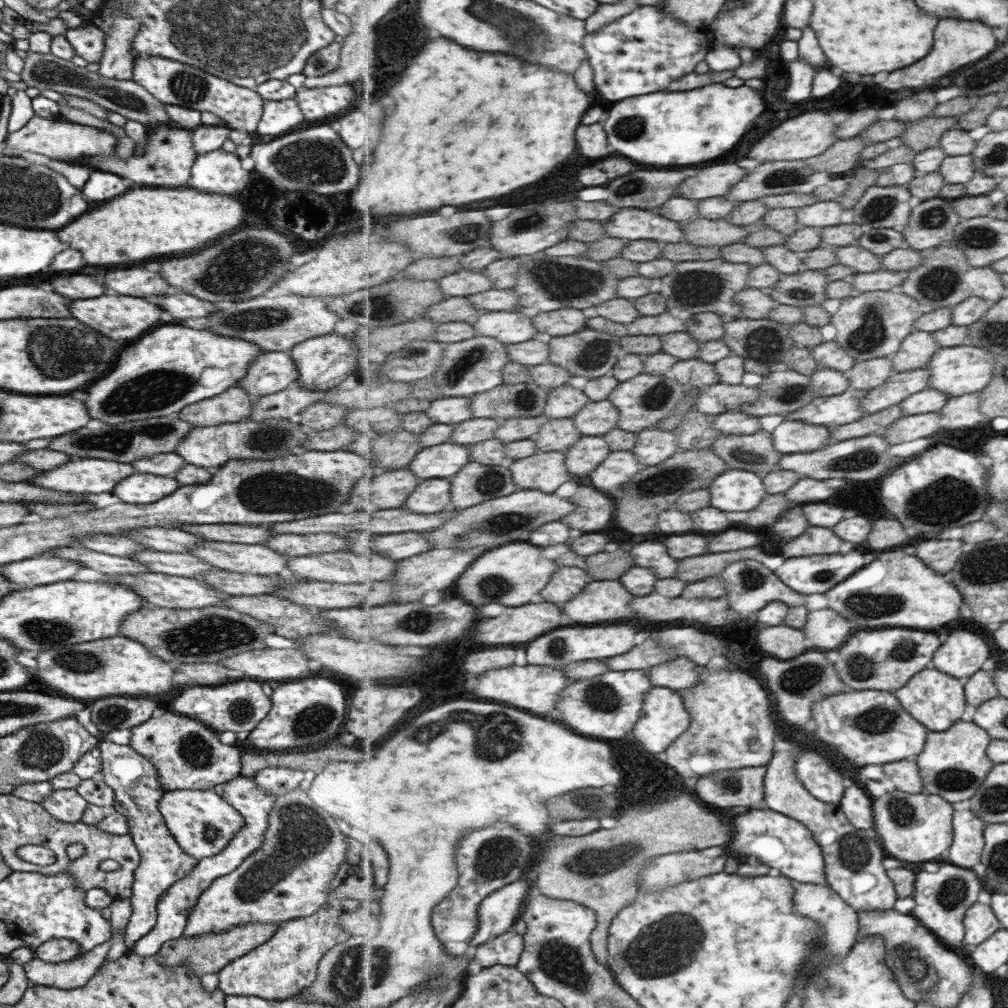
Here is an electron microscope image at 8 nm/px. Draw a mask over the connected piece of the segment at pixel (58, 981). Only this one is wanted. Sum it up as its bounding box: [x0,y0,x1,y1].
[22,939,110,989]

